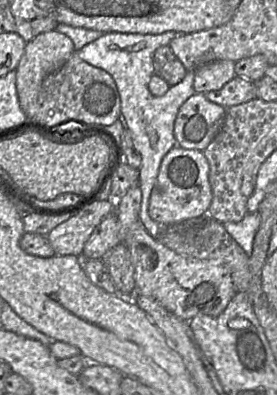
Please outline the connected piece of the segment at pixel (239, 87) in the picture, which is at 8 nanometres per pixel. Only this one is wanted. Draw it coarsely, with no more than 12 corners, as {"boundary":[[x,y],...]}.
{"boundary":[[236,76],[205,93],[230,108],[257,98],[256,83]]}

